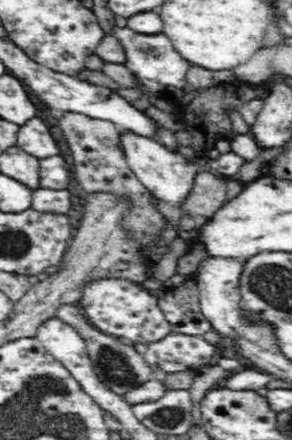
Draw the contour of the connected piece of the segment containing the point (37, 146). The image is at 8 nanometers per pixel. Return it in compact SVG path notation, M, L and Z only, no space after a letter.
M37 116L19 126L17 139L18 147L22 147L27 155L38 157L38 159L52 157L52 155L60 153L48 125Z

